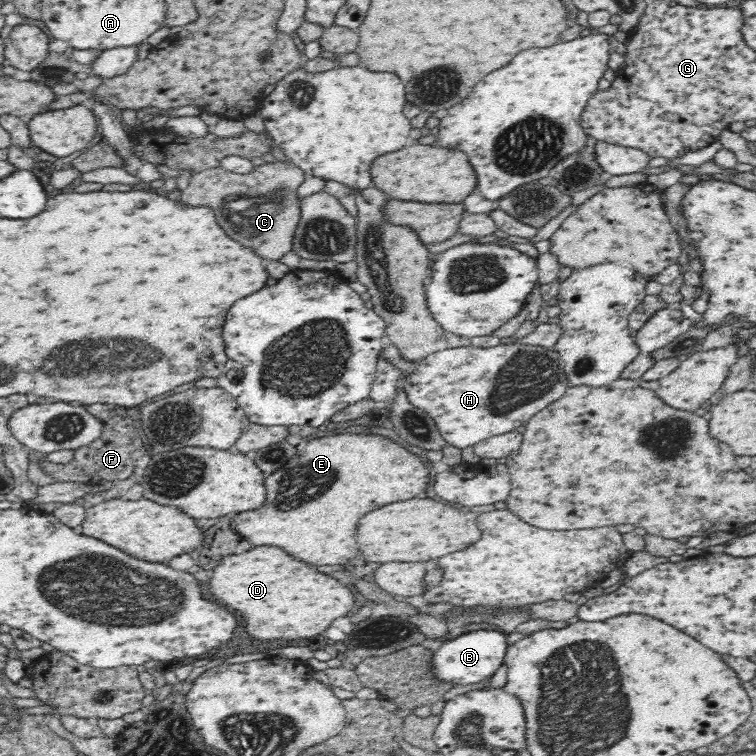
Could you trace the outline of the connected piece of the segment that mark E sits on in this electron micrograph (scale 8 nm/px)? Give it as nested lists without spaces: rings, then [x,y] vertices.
[[[338,434],[318,438],[310,440],[294,458],[290,458],[286,466],[266,476],[264,504],[257,509],[231,515],[230,525],[234,534],[248,541],[253,548],[278,546],[294,560],[314,566],[344,564],[358,554],[356,534],[364,514],[392,502],[418,497],[426,490],[428,482],[428,470],[420,458],[390,439],[366,434]]]

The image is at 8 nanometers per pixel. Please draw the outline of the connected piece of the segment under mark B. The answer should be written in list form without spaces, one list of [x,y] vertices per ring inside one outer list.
[[[479,629],[462,633],[453,639],[442,641],[429,660],[430,670],[439,684],[449,684],[452,687],[478,684],[493,677],[503,666],[508,647],[508,637],[496,629]]]

